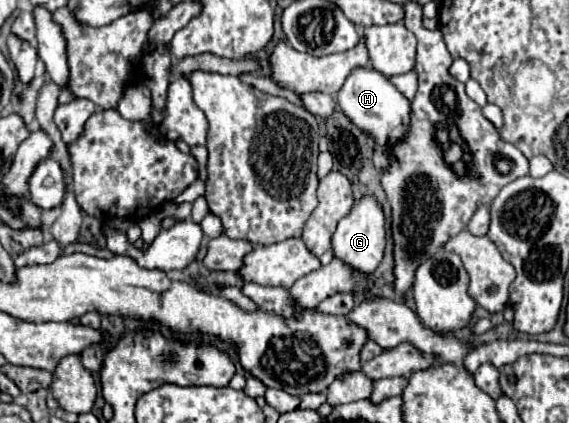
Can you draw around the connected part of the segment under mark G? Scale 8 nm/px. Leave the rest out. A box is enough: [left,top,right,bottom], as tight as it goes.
[331,196,385,274]

